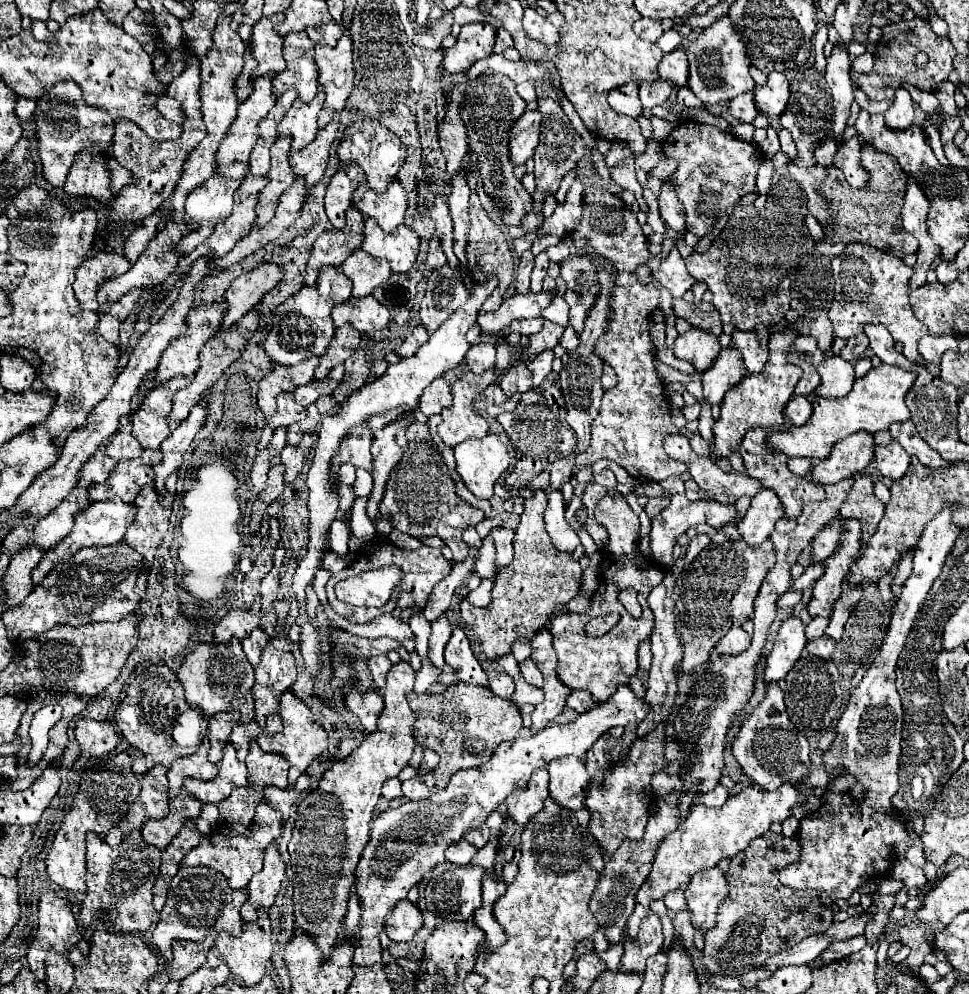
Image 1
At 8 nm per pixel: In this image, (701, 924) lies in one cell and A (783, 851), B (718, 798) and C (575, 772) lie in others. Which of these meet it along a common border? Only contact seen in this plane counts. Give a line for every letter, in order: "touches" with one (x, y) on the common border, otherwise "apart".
A: touches (719, 903)
B: apart
C: apart

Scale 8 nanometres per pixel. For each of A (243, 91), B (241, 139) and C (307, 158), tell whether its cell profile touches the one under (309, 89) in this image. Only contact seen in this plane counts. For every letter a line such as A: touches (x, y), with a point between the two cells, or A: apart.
A: apart
B: touches (272, 87)
C: apart

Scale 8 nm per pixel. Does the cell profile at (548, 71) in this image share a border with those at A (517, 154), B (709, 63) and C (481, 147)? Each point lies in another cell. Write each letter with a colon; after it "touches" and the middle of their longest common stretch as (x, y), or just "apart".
A: apart
B: apart
C: touches (505, 75)

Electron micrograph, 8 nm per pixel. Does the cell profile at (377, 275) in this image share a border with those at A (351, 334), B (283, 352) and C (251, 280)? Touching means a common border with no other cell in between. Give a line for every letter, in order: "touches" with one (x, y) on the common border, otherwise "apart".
A: apart
B: touches (347, 278)
C: apart

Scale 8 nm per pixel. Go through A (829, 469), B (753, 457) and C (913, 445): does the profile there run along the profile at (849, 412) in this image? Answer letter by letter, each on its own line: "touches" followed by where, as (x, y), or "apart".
A: touches (844, 438)
B: touches (775, 449)
C: touches (898, 422)

